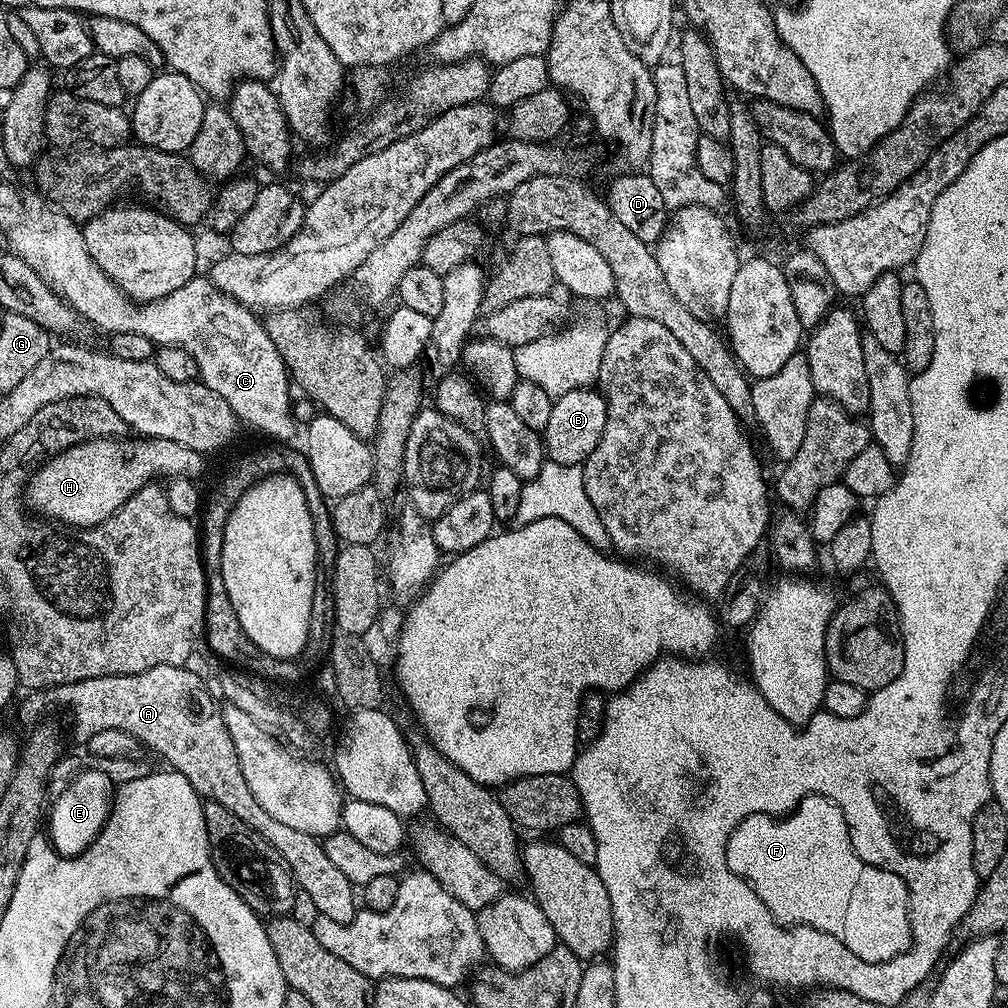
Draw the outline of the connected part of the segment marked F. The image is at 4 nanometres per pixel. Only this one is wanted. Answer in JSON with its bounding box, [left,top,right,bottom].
[726,796,912,964]

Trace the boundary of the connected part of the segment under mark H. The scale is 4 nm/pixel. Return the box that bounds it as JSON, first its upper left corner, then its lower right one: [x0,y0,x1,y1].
[26,436,205,528]

